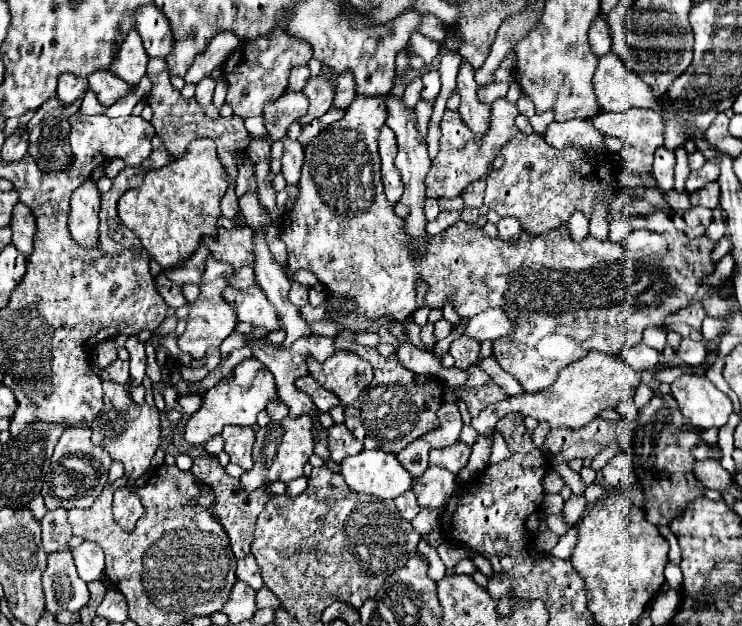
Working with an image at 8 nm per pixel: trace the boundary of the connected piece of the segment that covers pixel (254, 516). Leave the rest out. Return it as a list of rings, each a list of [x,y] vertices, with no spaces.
[[[200,456],[200,458],[194,458],[194,466],[192,466],[192,474],[202,480],[206,486],[212,488],[212,492],[216,494],[216,504],[212,506],[214,514],[220,518],[222,526],[226,528],[228,536],[230,536],[230,542],[232,542],[232,550],[234,550],[234,556],[238,560],[246,558],[250,554],[250,544],[252,544],[252,534],[254,534],[254,526],[256,526],[256,520],[258,520],[258,514],[264,510],[266,502],[272,498],[270,494],[264,492],[264,488],[258,488],[254,492],[246,492],[240,484],[240,480],[236,478],[230,478],[224,468],[218,464],[218,458],[216,456]]]

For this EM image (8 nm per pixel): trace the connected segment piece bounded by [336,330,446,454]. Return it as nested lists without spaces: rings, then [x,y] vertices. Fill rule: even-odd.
[[[350,330],[338,332],[336,350],[346,350],[346,346],[342,346],[346,342],[348,342],[350,350],[360,354],[374,368],[374,378],[372,378],[370,386],[360,394],[360,408],[358,410],[346,408],[346,412],[344,412],[346,428],[356,436],[356,440],[360,440],[364,444],[364,448],[368,448],[368,450],[380,448],[384,452],[398,454],[404,446],[408,446],[410,442],[418,440],[426,432],[434,430],[434,426],[438,426],[436,410],[442,404],[446,386],[442,388],[442,382],[436,376],[414,374],[408,368],[404,368],[396,356],[384,358],[376,348],[358,344]]]

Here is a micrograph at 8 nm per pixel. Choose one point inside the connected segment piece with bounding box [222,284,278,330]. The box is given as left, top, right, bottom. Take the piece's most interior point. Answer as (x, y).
(250, 305)

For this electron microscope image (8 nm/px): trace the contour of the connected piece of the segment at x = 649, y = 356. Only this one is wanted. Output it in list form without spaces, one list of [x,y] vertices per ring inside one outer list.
[[[644,342],[632,346],[632,348],[626,348],[620,352],[620,358],[622,362],[626,362],[632,370],[646,370],[646,366],[650,366],[650,360],[656,362],[656,352],[646,346]]]

